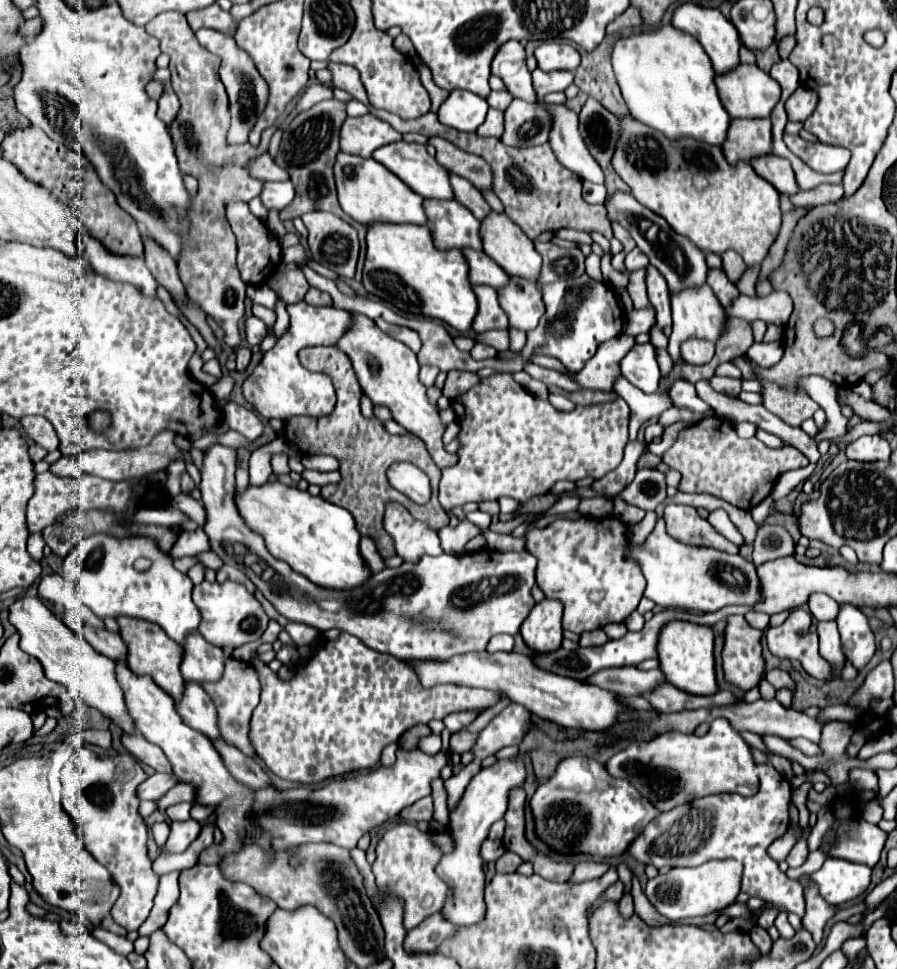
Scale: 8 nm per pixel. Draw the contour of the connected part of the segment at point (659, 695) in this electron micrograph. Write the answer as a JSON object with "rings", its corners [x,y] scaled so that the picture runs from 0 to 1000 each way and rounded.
{"rings":[[[739,705],[739,709],[730,713],[730,717],[717,717],[717,719],[737,736],[753,736],[761,732],[777,732],[777,730],[799,730],[822,723],[822,719],[813,713],[802,713],[797,717],[770,717],[755,709],[748,709],[746,705]]]}

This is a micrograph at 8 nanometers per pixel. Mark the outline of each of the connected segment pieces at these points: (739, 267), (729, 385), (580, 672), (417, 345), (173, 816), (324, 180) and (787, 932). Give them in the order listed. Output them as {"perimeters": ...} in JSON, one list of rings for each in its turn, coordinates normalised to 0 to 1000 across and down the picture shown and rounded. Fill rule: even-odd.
{"perimeters":[[[[808,259],[806,263],[804,263],[804,269],[806,269],[806,280],[810,282],[810,286],[817,290],[817,292],[822,292],[822,288],[826,286],[826,282],[831,280],[831,271],[828,271],[828,267],[824,267],[824,263],[819,261],[819,259]]],[[[793,389],[790,397],[808,408],[822,410],[826,406],[826,391],[815,391],[815,389]]],[[[808,626],[808,628],[802,628],[799,633],[786,633],[786,635],[770,635],[770,633],[761,633],[761,631],[753,631],[753,628],[744,628],[744,631],[737,631],[737,633],[730,633],[715,651],[710,653],[699,653],[697,657],[688,659],[688,662],[677,662],[674,666],[668,666],[668,668],[654,668],[654,670],[643,670],[643,672],[630,672],[630,670],[623,670],[623,672],[616,672],[616,674],[608,674],[608,676],[596,676],[594,682],[596,686],[601,686],[603,690],[608,692],[614,692],[614,695],[621,695],[621,697],[630,697],[630,699],[639,699],[639,701],[645,701],[645,703],[652,703],[657,697],[661,697],[663,692],[668,690],[677,690],[677,688],[695,688],[695,686],[710,686],[719,680],[726,680],[730,678],[732,674],[732,657],[735,657],[735,651],[737,647],[744,643],[744,641],[750,641],[750,639],[766,639],[766,641],[773,641],[773,643],[779,643],[779,645],[795,645],[804,639],[808,639],[810,635],[831,635],[833,631],[837,631],[835,626]]],[[[436,335],[436,342],[434,342],[434,346],[438,348],[438,350],[445,350],[445,352],[449,352],[454,358],[458,358],[458,362],[467,362],[469,360],[469,350],[467,350],[467,346],[465,346],[465,342],[460,342],[460,340],[454,340],[454,337],[445,337],[445,335]]],[[[195,829],[191,833],[186,833],[186,843],[191,847],[208,847],[211,845],[211,835],[213,835],[213,829]]],[[[376,102],[358,104],[344,115],[331,119],[327,127],[315,135],[315,143],[309,158],[309,170],[320,174],[324,189],[329,189],[329,205],[315,218],[311,218],[311,226],[315,230],[327,228],[329,224],[336,224],[344,218],[369,218],[382,228],[391,230],[391,234],[398,232],[398,228],[391,228],[391,224],[378,214],[371,187],[371,168],[373,160],[378,158],[378,135],[385,121],[385,106]]],[[[871,940],[868,946],[866,946],[866,959],[868,959],[868,963],[875,965],[877,969],[886,965],[886,959],[880,955],[880,950],[877,950],[877,942],[875,942],[875,940]]]]}

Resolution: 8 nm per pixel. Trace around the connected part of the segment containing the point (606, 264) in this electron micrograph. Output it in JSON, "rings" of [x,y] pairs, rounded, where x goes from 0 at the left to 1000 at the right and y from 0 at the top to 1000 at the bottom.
{"rings":[[[673,261],[670,266],[670,281],[677,294],[686,298],[697,297],[701,291],[699,284],[693,283],[681,275],[682,264]]]}

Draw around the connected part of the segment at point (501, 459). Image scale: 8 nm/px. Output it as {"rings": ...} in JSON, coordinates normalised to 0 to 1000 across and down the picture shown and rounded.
{"rings":[[[550,385],[545,389],[536,389],[530,399],[518,404],[516,408],[503,414],[503,422],[507,424],[512,447],[512,478],[507,482],[494,484],[494,492],[489,498],[489,517],[496,527],[505,523],[514,523],[523,517],[550,517],[561,511],[572,513],[583,521],[596,511],[608,511],[621,496],[643,496],[650,492],[670,494],[679,486],[688,484],[695,476],[695,463],[699,459],[699,437],[701,437],[701,420],[688,410],[686,414],[661,418],[661,420],[641,420],[637,426],[623,426],[612,414],[601,414],[590,408],[570,385]]]}

